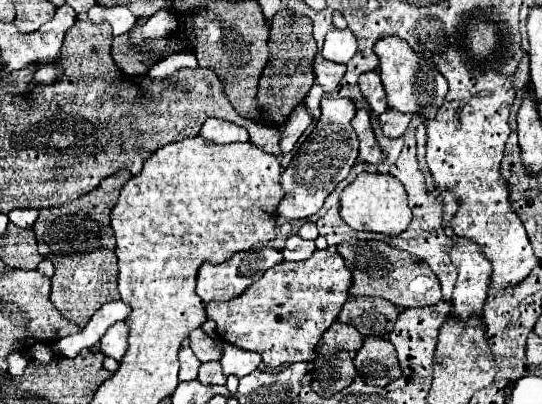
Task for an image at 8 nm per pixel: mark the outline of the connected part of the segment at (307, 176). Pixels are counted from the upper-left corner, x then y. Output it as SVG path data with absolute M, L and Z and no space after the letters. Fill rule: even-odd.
M326 97L320 101L322 115L314 125L312 133L296 151L292 163L280 177L280 185L284 189L284 197L278 203L278 215L286 219L308 219L312 217L328 197L328 193L350 173L356 157L358 157L358 139L354 129L350 127L350 119L354 117L354 103L350 99L334 99Z

